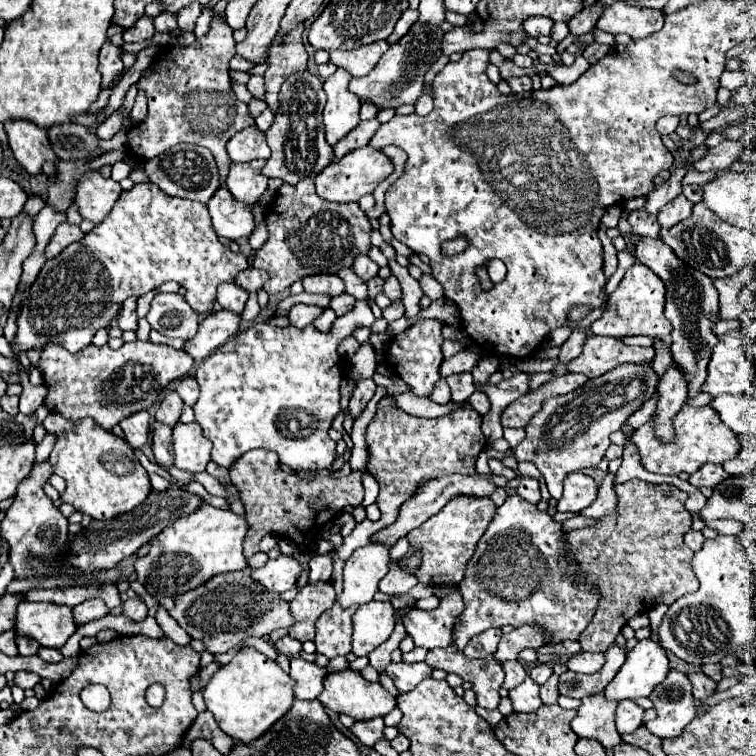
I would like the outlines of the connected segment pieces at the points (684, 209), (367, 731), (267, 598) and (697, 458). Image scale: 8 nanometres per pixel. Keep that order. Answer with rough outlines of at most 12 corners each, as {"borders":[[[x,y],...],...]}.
{"borders":[[[685,195],[667,203],[657,221],[661,229],[691,217],[693,203]],[[381,717],[357,721],[351,733],[367,747],[385,739]],[[251,567],[175,597],[169,615],[209,653],[291,629]],[[683,405],[675,439],[655,419],[633,431],[651,473],[695,473],[733,459],[739,437],[711,407]]]}

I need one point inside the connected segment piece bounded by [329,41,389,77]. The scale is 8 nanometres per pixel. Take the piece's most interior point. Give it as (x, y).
(361, 61)

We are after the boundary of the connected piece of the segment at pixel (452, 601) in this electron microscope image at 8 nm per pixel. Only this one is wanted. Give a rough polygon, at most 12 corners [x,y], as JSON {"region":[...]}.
{"region":[[459,591],[433,611],[413,609],[405,619],[417,647],[451,645],[451,623],[463,611]]}

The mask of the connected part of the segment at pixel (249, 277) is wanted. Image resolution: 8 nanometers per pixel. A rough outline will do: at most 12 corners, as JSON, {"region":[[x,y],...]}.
{"region":[[255,267],[241,271],[235,277],[241,289],[247,293],[263,289],[267,271]]}

